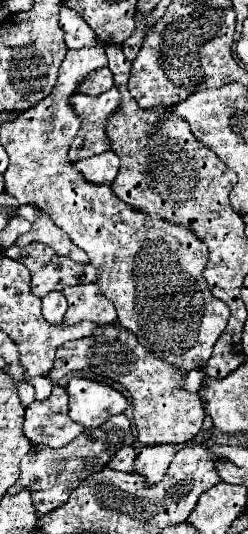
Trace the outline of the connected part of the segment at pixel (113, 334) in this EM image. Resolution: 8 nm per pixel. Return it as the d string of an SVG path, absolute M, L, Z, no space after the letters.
M119 324L99 326L95 336L59 346L49 378L59 380L71 370L87 370L93 374L101 370L99 374L111 380L115 378L129 390L133 398L133 422L137 428L137 440L141 444L181 444L193 439L201 429L205 413L199 394L187 394L185 390L177 388L177 378L183 376L183 372L155 358L129 330Z

